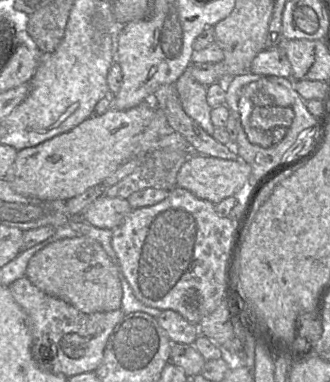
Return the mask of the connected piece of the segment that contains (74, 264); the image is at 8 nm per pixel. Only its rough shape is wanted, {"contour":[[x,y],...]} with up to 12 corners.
{"contour":[[58,240],[26,277],[91,314],[121,308],[118,263],[97,241]]}

